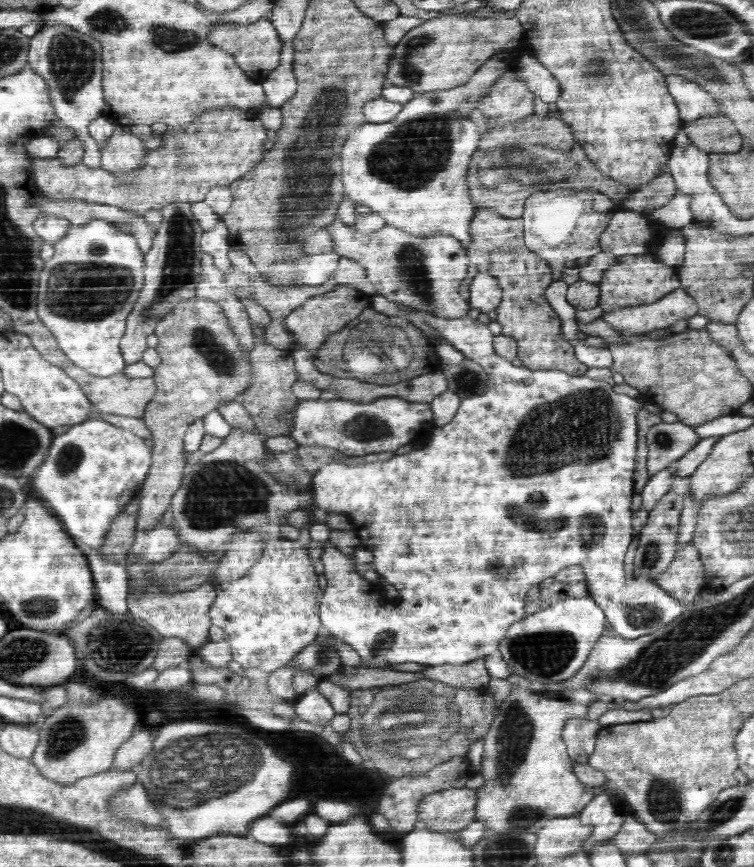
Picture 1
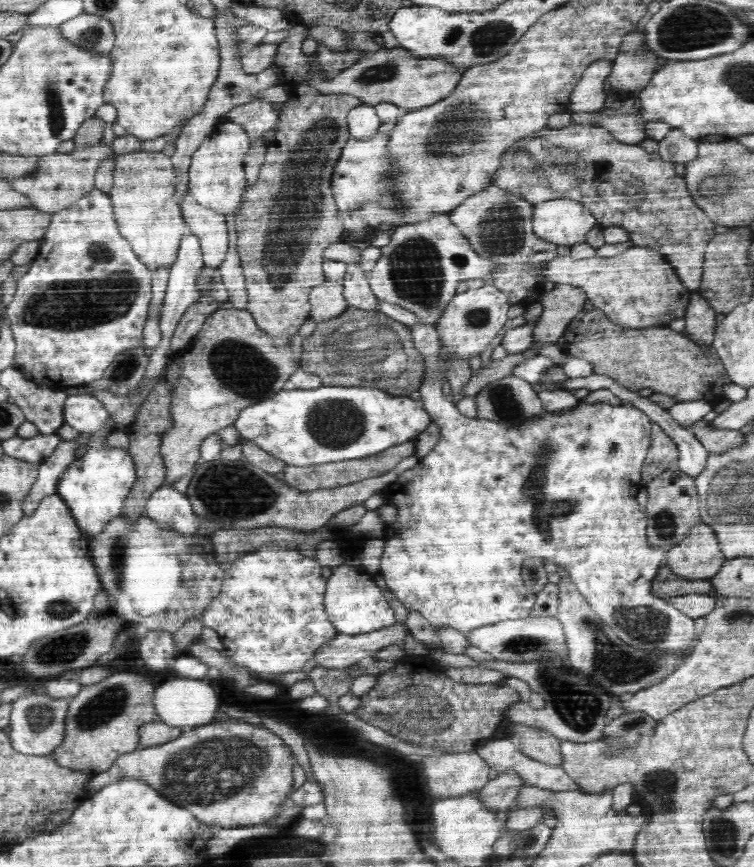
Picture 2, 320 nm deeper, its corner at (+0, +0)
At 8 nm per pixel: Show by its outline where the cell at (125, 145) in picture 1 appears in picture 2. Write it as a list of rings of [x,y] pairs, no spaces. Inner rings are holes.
[[[133,151],[115,158],[113,182],[109,197],[113,204],[113,213],[120,234],[131,244],[133,251],[138,255],[151,272],[158,268],[169,269],[178,254],[181,238],[188,233],[188,226],[183,219],[180,202],[176,197],[174,186],[174,167],[171,158],[162,151],[146,152]]]

